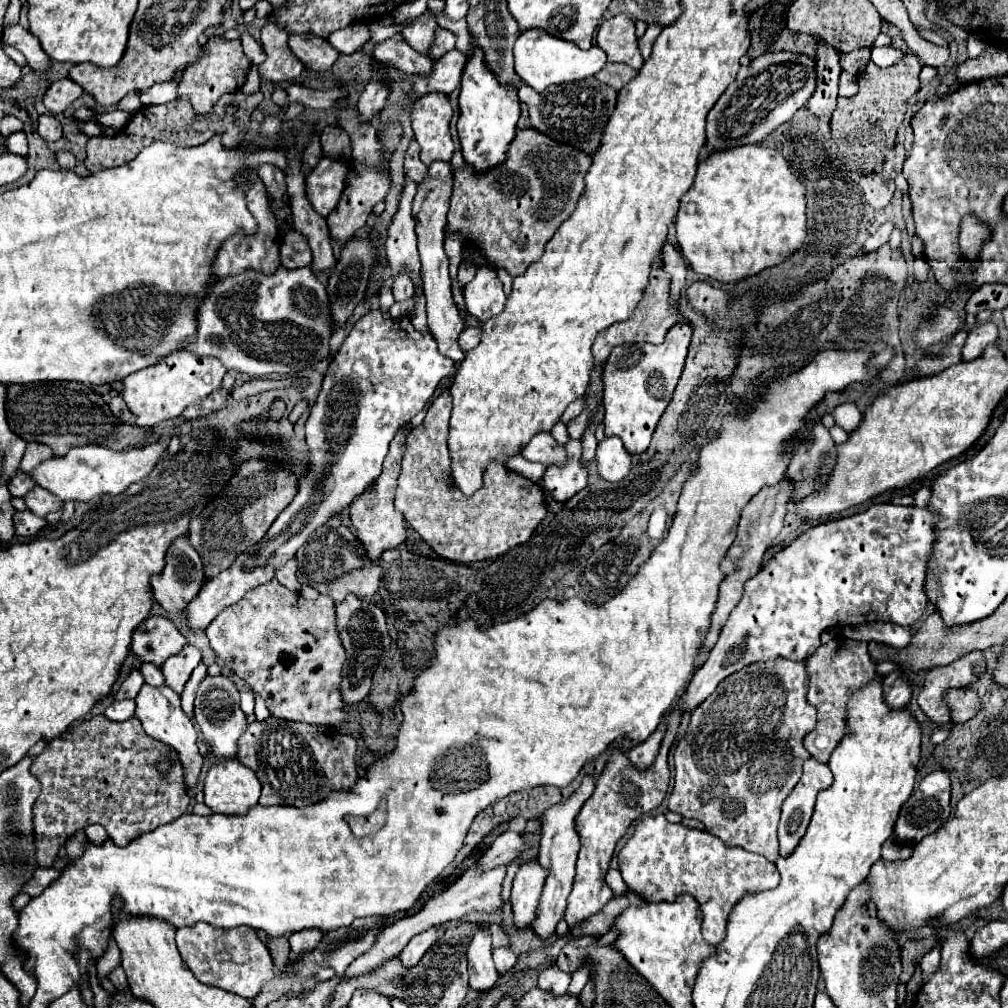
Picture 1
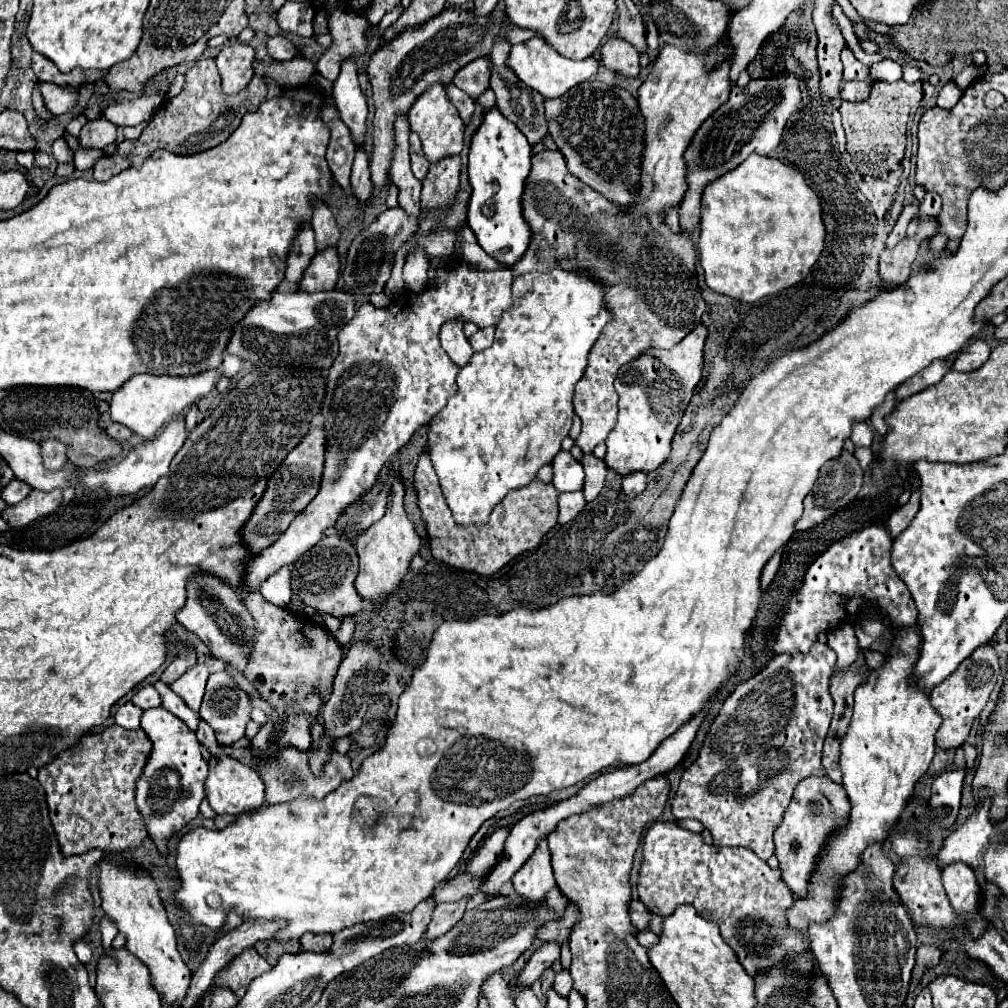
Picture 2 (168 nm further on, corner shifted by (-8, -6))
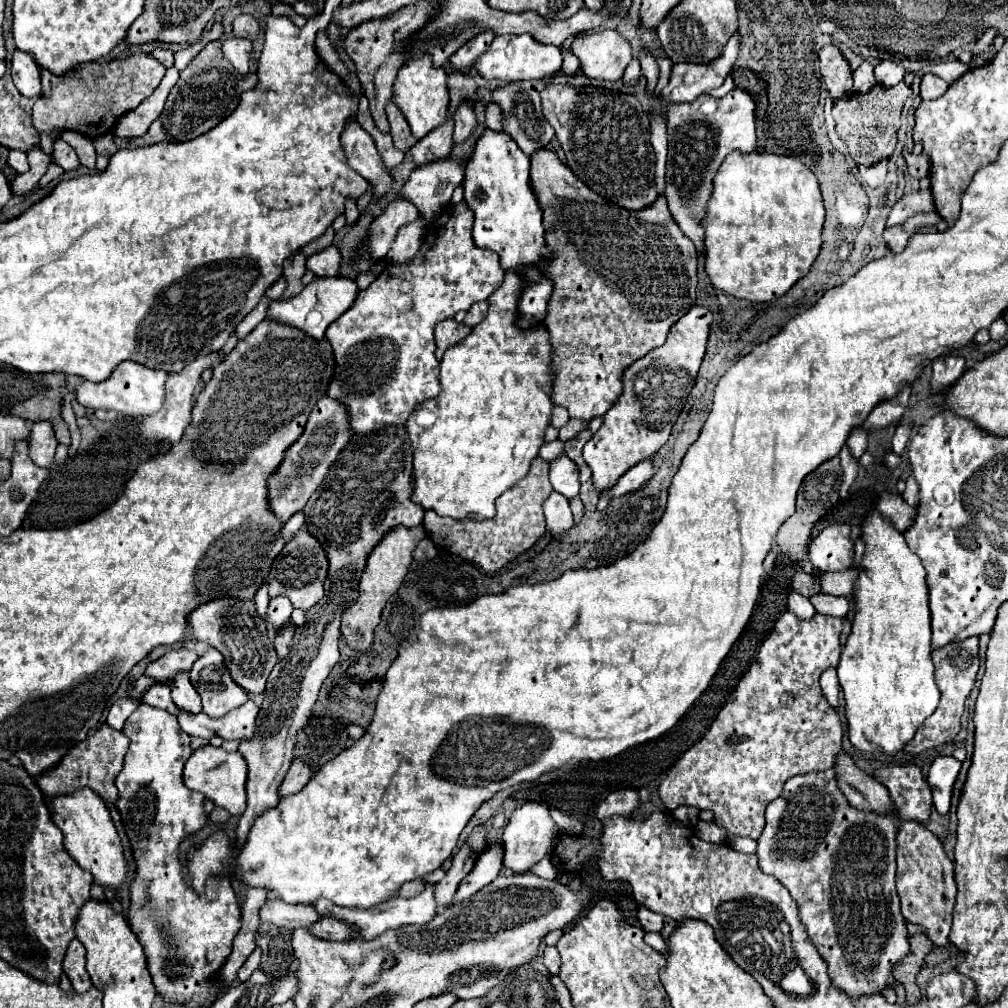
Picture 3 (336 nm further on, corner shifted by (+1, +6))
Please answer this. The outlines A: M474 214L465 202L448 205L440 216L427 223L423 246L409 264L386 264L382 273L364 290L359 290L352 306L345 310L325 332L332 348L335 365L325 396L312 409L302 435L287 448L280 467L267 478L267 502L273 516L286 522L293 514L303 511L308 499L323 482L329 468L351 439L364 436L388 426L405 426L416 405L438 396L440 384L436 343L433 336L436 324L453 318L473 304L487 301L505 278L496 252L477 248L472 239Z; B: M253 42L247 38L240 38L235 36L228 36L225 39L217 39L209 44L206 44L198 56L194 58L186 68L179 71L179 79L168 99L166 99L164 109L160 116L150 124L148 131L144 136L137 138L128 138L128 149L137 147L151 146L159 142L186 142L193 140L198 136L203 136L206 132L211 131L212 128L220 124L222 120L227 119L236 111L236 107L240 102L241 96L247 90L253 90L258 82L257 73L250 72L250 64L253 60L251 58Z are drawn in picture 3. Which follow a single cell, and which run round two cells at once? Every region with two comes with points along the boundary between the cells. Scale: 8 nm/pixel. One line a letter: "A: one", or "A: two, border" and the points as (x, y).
A: two, border (325, 395), (338, 400), (344, 406), (348, 416), (350, 429), (348, 437), (350, 439)
B: two, border (223, 39), (220, 44), (221, 54), (240, 73), (246, 74), (250, 72)

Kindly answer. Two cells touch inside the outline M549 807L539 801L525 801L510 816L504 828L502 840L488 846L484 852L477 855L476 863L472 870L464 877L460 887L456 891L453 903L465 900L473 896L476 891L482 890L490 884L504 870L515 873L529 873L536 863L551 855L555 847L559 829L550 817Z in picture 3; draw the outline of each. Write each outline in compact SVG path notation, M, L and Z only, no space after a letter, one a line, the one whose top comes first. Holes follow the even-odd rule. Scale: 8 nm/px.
M525 801L513 811L501 840L505 848L504 870L515 874L529 873L536 863L551 855L559 829L550 815L549 807L539 801Z
M502 841L488 846L484 852L477 855L476 863L472 870L464 877L456 891L453 903L473 896L476 891L482 890L492 880L504 872L503 860L505 848Z

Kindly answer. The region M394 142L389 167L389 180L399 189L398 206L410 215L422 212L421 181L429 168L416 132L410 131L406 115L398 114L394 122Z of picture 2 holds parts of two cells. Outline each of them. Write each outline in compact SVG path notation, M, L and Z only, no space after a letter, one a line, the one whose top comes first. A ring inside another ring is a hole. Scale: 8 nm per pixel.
M398 114L394 122L395 147L390 161L389 180L399 189L398 206L410 215L419 215L422 212L422 184L411 172L409 134L410 127L406 115Z
M410 131L409 144L411 172L417 180L422 181L428 171L430 162L423 153L421 141L416 132Z

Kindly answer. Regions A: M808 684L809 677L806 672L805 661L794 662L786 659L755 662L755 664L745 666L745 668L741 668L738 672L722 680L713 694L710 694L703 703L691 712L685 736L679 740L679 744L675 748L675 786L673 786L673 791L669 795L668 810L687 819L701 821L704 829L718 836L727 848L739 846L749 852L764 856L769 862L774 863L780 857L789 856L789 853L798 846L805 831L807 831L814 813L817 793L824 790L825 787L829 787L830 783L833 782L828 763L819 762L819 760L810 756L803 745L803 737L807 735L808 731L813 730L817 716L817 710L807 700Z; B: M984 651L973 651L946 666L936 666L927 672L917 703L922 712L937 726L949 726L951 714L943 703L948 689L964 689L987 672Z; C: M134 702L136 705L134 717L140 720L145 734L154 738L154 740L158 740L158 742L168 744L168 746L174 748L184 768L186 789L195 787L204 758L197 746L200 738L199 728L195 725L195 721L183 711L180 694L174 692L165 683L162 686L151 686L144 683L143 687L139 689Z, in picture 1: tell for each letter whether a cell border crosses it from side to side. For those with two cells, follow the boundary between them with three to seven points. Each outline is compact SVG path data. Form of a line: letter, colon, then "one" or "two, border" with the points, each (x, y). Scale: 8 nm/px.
A: two, border (810, 756), (802, 764), (800, 777), (781, 805), (777, 824), (778, 846), (781, 856)
B: one
C: one

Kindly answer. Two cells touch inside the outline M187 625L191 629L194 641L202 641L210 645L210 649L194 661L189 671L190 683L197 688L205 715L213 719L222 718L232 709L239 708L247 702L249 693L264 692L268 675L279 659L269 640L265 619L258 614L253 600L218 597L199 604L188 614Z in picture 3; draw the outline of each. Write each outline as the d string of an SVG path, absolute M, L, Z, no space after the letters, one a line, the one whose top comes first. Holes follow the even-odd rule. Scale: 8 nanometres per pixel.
M218 597L199 604L187 616L194 641L202 641L219 650L233 680L245 693L263 693L268 675L279 661L268 637L265 619L258 614L253 600Z
M211 648L194 661L189 671L190 683L197 688L202 711L210 718L222 718L249 699L233 680L219 650Z

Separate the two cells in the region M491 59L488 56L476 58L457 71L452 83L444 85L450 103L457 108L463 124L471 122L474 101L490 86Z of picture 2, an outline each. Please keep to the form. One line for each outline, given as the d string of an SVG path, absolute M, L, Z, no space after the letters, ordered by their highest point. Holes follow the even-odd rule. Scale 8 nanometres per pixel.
M488 56L476 58L457 71L452 83L476 100L489 88L491 77L491 59Z
M453 83L444 85L444 88L447 92L450 103L453 103L453 107L457 108L458 115L461 118L462 123L468 125L474 114L475 100L470 98L466 92L463 92L463 90L457 88Z

